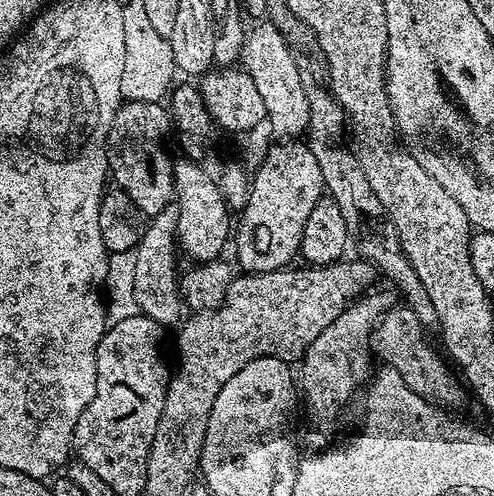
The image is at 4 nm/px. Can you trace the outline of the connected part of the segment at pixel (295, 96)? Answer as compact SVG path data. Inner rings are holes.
M261 23L254 30L252 28L246 36L243 59L244 62L247 61L245 69L252 77L257 92L263 97L267 113L266 122L275 135L273 137L281 141L293 141L304 136L310 123L310 106L307 105L306 94L303 93L301 85L301 67L297 65L284 35L271 23Z

